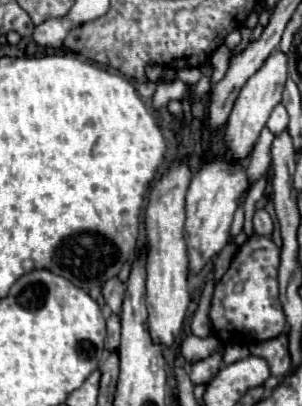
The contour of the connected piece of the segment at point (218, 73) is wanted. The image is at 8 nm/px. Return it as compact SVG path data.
M224 44L212 54L212 64L214 64L214 74L212 74L212 84L220 82L230 66L230 60L232 60L232 50L226 48Z

